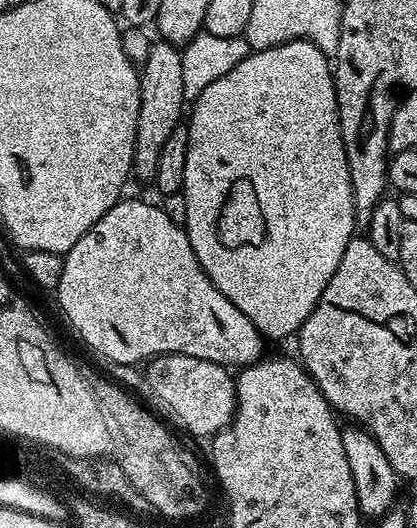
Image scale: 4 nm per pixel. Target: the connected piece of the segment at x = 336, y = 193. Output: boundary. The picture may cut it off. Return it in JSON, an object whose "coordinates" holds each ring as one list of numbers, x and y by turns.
{"coordinates":[[290,40,272,48,261,48,252,51,229,74,217,78,213,86,205,86,201,94,190,105,189,119,185,124,189,134,189,154,185,154,185,182,183,197,185,198,185,218,187,237,193,246,193,254,197,254,197,262,201,262,203,273,210,278,213,286,257,326,257,330,268,341,283,340,286,336,294,337,299,328,313,314,325,286,329,286,329,278,337,270,341,262,341,254,345,254,345,246,356,235,355,199,353,186,349,178,349,162,345,158,345,146,341,138,339,125,339,107,335,93,333,64,328,53,311,40]]}

